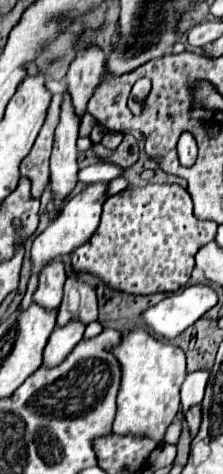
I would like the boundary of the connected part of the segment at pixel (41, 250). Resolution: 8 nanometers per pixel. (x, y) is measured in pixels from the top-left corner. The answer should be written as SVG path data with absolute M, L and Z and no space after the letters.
M96 182L96 184L90 184L84 192L76 194L64 208L62 212L48 224L48 228L38 234L34 238L34 244L32 244L32 274L30 274L30 280L28 280L28 290L20 302L20 310L28 310L28 306L32 304L32 296L36 292L36 282L38 282L38 276L40 276L40 270L44 266L48 266L50 260L56 260L56 258L64 258L68 256L72 250L76 250L78 246L82 246L92 234L94 230L98 228L98 222L100 222L100 214L102 214L102 204L106 200L106 182Z

